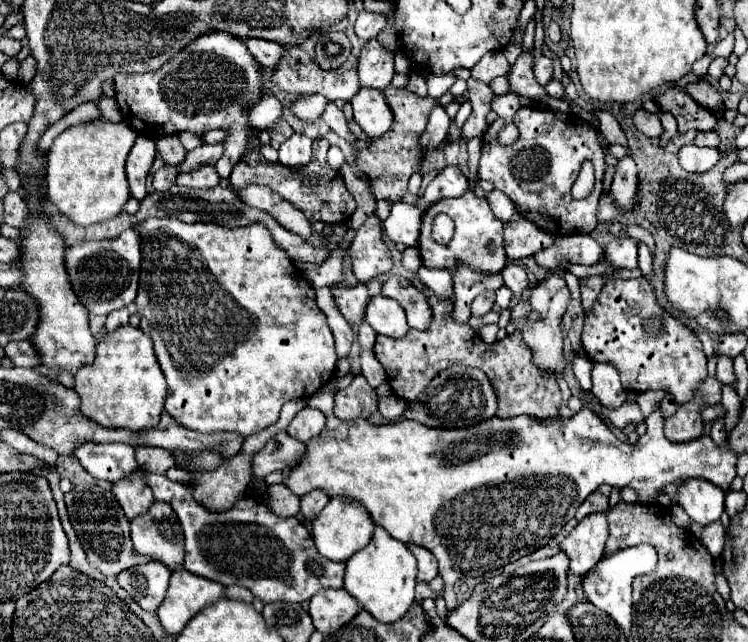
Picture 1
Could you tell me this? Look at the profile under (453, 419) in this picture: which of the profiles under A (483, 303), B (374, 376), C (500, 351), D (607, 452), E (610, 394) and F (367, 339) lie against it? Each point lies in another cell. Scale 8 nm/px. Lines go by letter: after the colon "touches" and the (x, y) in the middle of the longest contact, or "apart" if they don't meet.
A: apart
B: apart
C: touches (469, 367)
D: touches (446, 427)
E: apart
F: apart

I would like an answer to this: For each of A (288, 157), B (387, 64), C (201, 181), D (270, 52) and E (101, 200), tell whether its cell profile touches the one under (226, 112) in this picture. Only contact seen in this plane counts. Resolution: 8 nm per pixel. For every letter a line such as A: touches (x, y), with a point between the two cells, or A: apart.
A: apart
B: apart
C: touches (216, 172)
D: touches (252, 55)
E: touches (131, 127)

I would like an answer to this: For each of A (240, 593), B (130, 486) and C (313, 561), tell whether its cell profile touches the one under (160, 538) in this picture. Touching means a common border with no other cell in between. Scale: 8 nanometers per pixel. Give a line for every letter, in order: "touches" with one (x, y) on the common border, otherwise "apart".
A: apart
B: touches (144, 512)
C: touches (179, 523)

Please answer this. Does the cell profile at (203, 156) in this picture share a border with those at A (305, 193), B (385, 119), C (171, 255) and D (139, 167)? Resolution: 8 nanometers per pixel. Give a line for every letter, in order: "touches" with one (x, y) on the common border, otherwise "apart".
A: apart
B: apart
C: apart
D: apart

